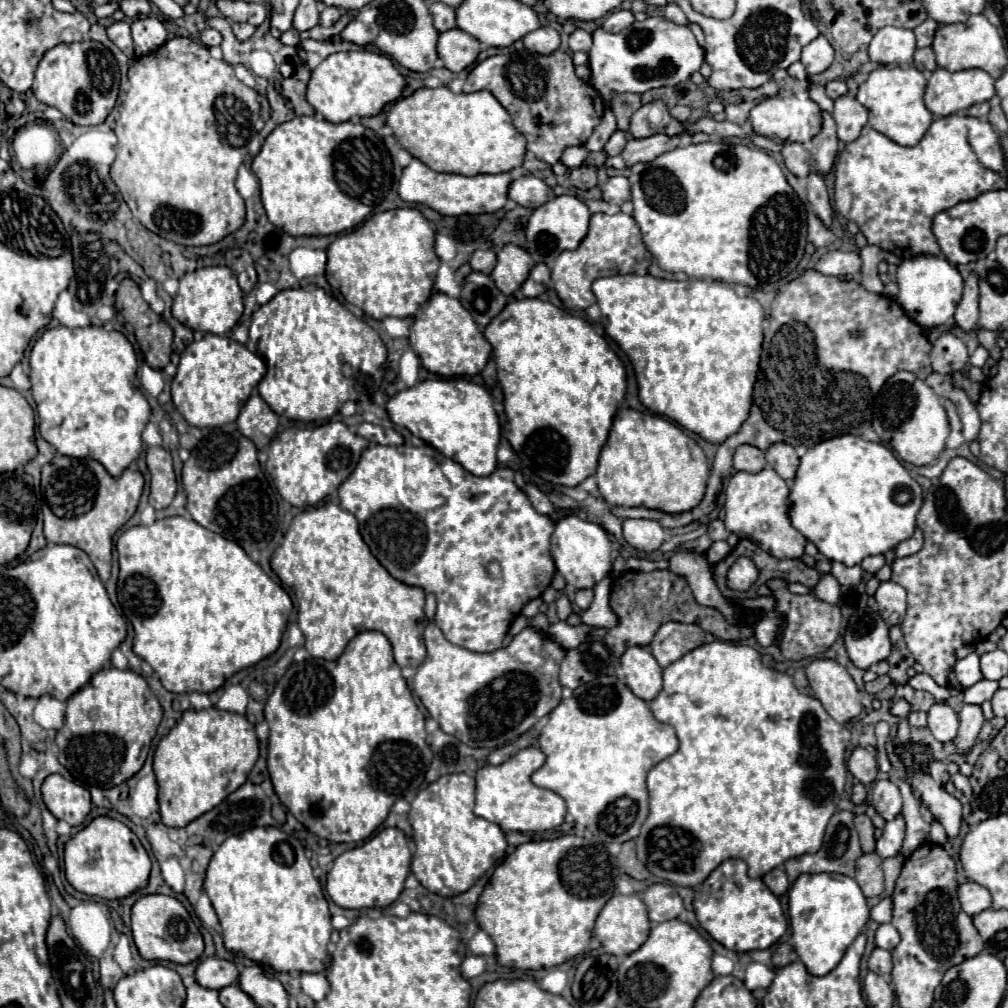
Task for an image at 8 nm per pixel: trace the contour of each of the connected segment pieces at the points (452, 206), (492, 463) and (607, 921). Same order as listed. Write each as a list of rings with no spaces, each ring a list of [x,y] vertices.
[[[418,158],[402,170],[398,196],[404,202],[412,204],[428,204],[442,216],[460,216],[460,214],[484,214],[500,210],[508,200],[508,184],[512,182],[510,174],[478,174],[478,176],[462,176],[462,174],[440,174],[428,168]]]
[[[462,378],[424,380],[388,400],[390,420],[408,428],[414,436],[436,448],[440,454],[456,460],[476,476],[488,476],[496,470],[500,420],[492,396],[486,388]]]
[[[616,894],[606,902],[602,912],[598,914],[594,934],[598,936],[598,940],[602,942],[602,948],[608,954],[624,958],[624,956],[632,954],[632,952],[636,952],[644,944],[644,940],[650,934],[650,926],[652,924],[648,920],[648,910],[646,910],[646,904],[640,900],[640,896],[636,896],[636,894],[632,894],[632,896]]]

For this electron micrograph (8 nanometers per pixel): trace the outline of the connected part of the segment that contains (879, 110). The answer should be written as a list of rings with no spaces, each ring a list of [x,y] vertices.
[[[880,66],[868,74],[868,78],[858,88],[858,100],[868,108],[868,124],[894,140],[900,146],[914,146],[926,134],[932,124],[932,114],[924,106],[926,78],[916,68],[900,66]]]

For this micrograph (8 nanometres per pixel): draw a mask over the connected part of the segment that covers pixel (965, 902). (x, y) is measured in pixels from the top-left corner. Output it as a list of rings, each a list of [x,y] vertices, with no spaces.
[[[966,882],[958,888],[958,896],[960,896],[960,904],[962,904],[962,910],[968,914],[968,916],[976,916],[980,914],[982,910],[990,908],[992,906],[992,896],[990,892],[976,884],[976,882]]]

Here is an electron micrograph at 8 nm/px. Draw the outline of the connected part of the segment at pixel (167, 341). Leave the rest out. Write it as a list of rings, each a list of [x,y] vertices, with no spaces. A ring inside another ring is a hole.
[[[126,278],[120,282],[116,292],[116,310],[122,314],[126,324],[130,322],[134,326],[146,362],[152,368],[162,370],[170,362],[172,354],[172,328],[162,320],[162,316],[150,310],[134,280]]]

